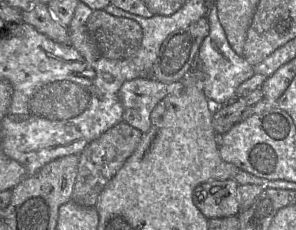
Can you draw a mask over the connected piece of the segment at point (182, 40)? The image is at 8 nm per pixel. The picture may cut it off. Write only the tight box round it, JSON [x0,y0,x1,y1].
[139,16,209,83]

